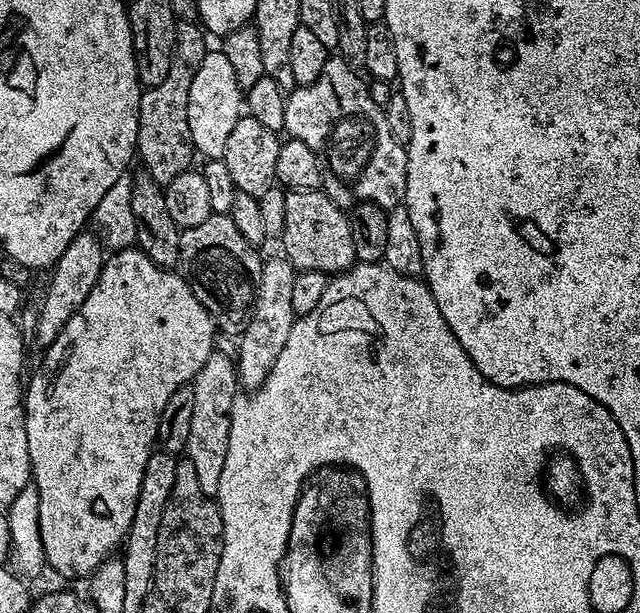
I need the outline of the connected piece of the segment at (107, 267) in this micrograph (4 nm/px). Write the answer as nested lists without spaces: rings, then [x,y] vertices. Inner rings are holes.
[[[137,246],[114,251],[106,259],[94,289],[87,295],[86,301],[71,314],[71,318],[67,319],[58,337],[44,349],[45,357],[42,358],[37,373],[28,377],[25,390],[25,425],[31,483],[39,490],[39,530],[43,538],[45,562],[50,569],[54,568],[61,576],[85,578],[102,562],[110,559],[116,553],[113,552],[116,548],[118,551],[122,547],[131,526],[131,518],[135,518],[135,502],[139,498],[139,486],[143,486],[143,466],[147,466],[147,458],[154,452],[157,444],[157,427],[163,414],[163,406],[167,406],[167,398],[171,398],[175,390],[192,382],[195,374],[199,374],[199,366],[203,366],[203,362],[207,362],[207,358],[215,350],[214,333],[215,325],[211,314],[202,306],[199,298],[195,298],[184,275],[159,267]]]

